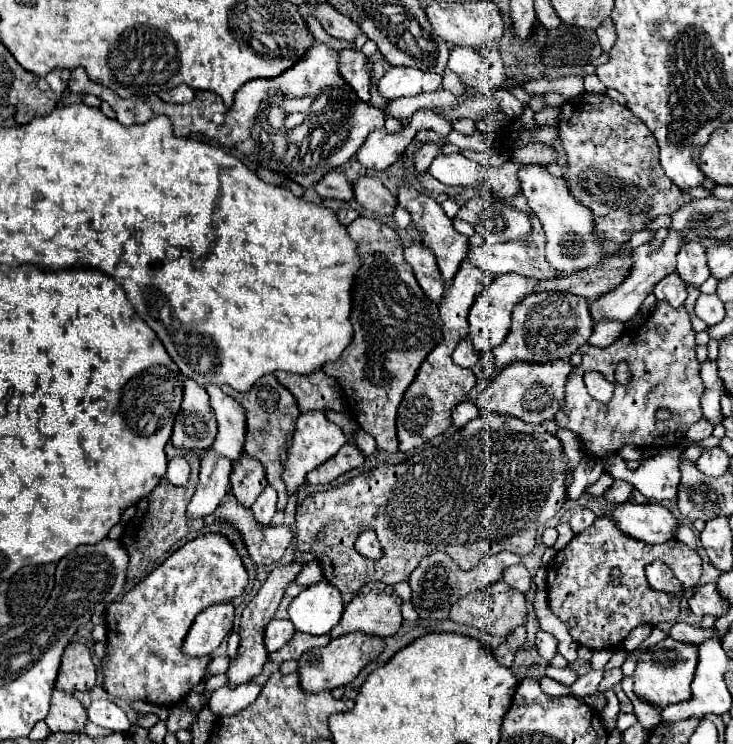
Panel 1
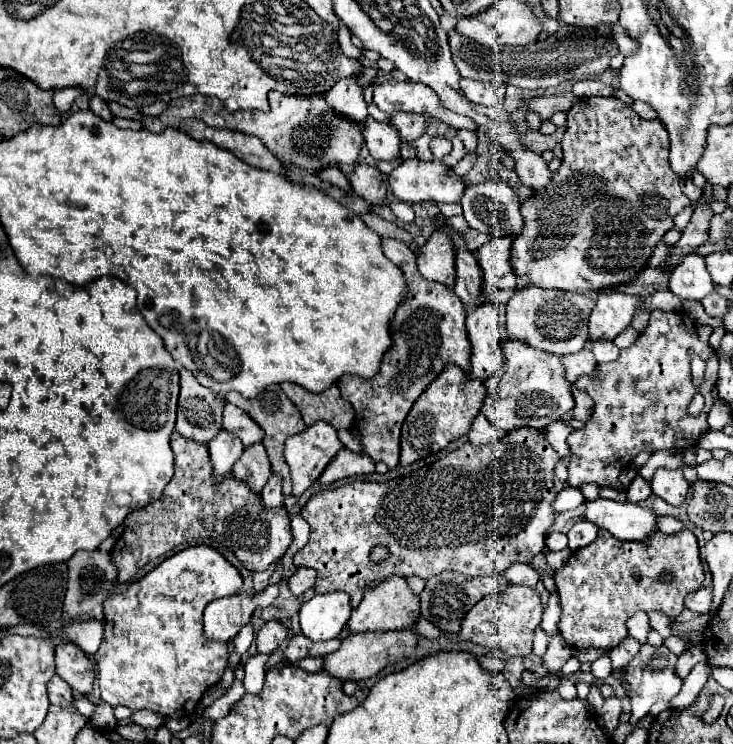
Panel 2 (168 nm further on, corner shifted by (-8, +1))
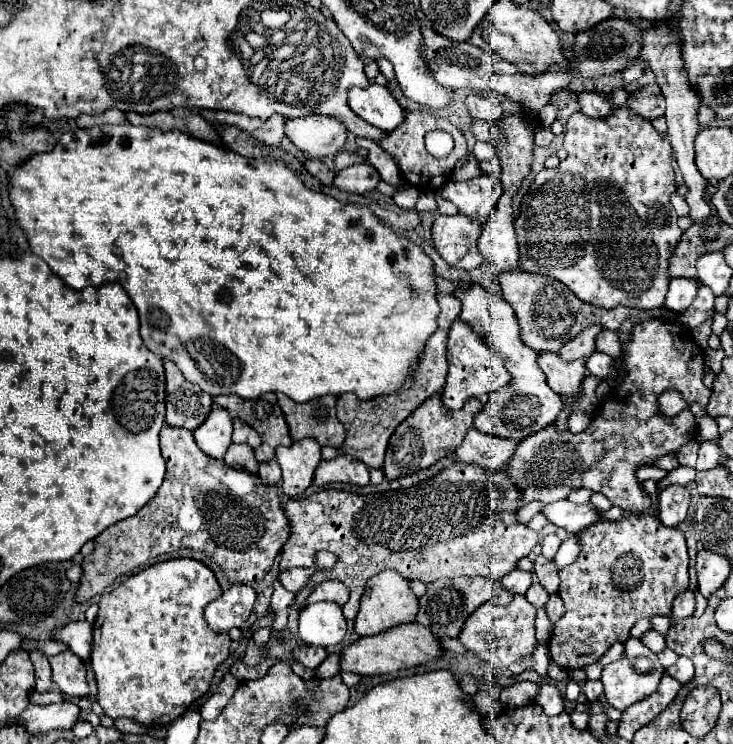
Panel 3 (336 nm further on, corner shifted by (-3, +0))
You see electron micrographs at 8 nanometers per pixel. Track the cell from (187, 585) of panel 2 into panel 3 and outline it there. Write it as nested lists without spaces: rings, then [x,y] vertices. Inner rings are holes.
[[[169,559],[129,577],[117,589],[103,595],[99,615],[93,623],[91,667],[99,685],[99,705],[113,719],[129,717],[147,727],[165,727],[179,719],[187,707],[209,691],[213,673],[229,655],[231,639],[227,633],[215,633],[203,619],[203,609],[221,597],[221,585],[215,573],[197,559]]]

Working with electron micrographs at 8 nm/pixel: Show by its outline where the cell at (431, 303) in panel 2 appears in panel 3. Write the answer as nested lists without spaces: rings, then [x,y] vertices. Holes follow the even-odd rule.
[[[437,295],[441,313],[437,317],[437,331],[429,337],[429,341],[423,347],[423,353],[419,357],[419,363],[415,369],[409,371],[405,383],[393,391],[391,395],[379,395],[373,397],[369,401],[363,401],[359,397],[355,397],[353,393],[345,393],[339,395],[337,399],[337,417],[339,421],[345,425],[347,429],[347,437],[345,443],[341,447],[341,453],[353,455],[355,459],[363,461],[367,467],[383,467],[383,457],[385,457],[385,449],[389,443],[389,437],[393,435],[393,431],[397,429],[397,425],[407,419],[411,415],[411,411],[415,407],[419,407],[425,399],[429,399],[435,393],[441,393],[445,379],[447,379],[447,371],[449,371],[449,363],[447,363],[447,335],[449,329],[453,325],[453,321],[459,317],[461,311],[461,303],[457,297],[453,295]]]

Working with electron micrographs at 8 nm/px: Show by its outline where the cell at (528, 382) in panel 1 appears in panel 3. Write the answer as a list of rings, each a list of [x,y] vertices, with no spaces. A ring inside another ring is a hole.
[[[459,283],[453,295],[463,303],[461,319],[473,327],[495,355],[505,361],[507,371],[511,373],[511,383],[491,393],[489,403],[475,413],[475,427],[493,437],[513,437],[525,439],[549,425],[553,425],[563,411],[563,399],[557,395],[545,381],[545,373],[539,367],[539,353],[529,349],[519,337],[519,325],[513,309],[501,299],[491,295],[479,283]]]

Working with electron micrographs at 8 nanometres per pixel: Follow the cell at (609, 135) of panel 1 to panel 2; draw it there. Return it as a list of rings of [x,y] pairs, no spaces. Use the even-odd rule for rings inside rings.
[[[600,96],[584,98],[576,106],[572,106],[570,112],[568,112],[568,124],[566,124],[566,132],[564,132],[564,138],[562,138],[562,150],[564,150],[562,166],[558,168],[558,172],[554,172],[552,182],[548,186],[544,186],[544,190],[536,190],[520,206],[520,210],[524,214],[524,230],[514,240],[514,246],[512,246],[512,266],[514,266],[516,276],[528,278],[528,282],[538,286],[538,288],[580,292],[580,294],[584,294],[586,290],[588,292],[602,292],[602,290],[608,290],[612,286],[620,286],[620,284],[628,284],[628,282],[636,280],[638,272],[642,272],[648,266],[656,244],[662,240],[662,236],[668,230],[674,228],[674,216],[682,208],[692,204],[680,190],[680,176],[676,176],[676,172],[670,170],[670,166],[668,166],[668,150],[670,150],[670,146],[668,146],[668,132],[664,130],[664,124],[660,120],[644,120],[644,118],[640,118],[632,110],[632,106],[624,104],[622,100],[618,100],[614,96],[612,98],[600,98]]]

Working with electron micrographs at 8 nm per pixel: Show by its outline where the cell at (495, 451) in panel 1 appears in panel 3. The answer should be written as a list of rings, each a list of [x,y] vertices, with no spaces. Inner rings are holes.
[[[455,459],[435,477],[393,493],[357,495],[349,491],[325,489],[313,493],[307,499],[291,499],[285,505],[285,515],[291,523],[291,537],[283,545],[279,563],[281,571],[291,567],[315,567],[315,553],[321,549],[337,555],[337,563],[331,571],[315,571],[311,575],[307,587],[295,595],[295,607],[299,609],[301,605],[305,605],[303,601],[317,587],[317,583],[337,579],[343,585],[349,585],[351,597],[345,603],[345,617],[355,619],[359,611],[359,597],[363,595],[367,581],[385,569],[393,569],[409,581],[419,579],[423,583],[433,583],[441,577],[487,577],[499,581],[503,575],[513,571],[519,559],[527,557],[537,545],[537,533],[529,525],[517,521],[521,491],[511,485],[513,479],[503,471],[489,471],[487,467],[475,463],[459,463]]]

